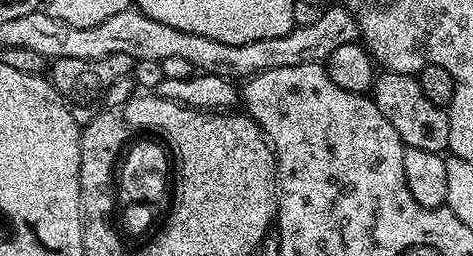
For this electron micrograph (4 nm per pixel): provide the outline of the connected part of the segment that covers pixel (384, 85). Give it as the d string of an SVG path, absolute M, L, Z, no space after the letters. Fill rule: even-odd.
M380 71L373 85L373 99L377 110L389 118L389 126L397 130L404 145L417 150L446 153L449 149L449 122L451 117L448 109L439 108L421 90L418 79L406 72Z

